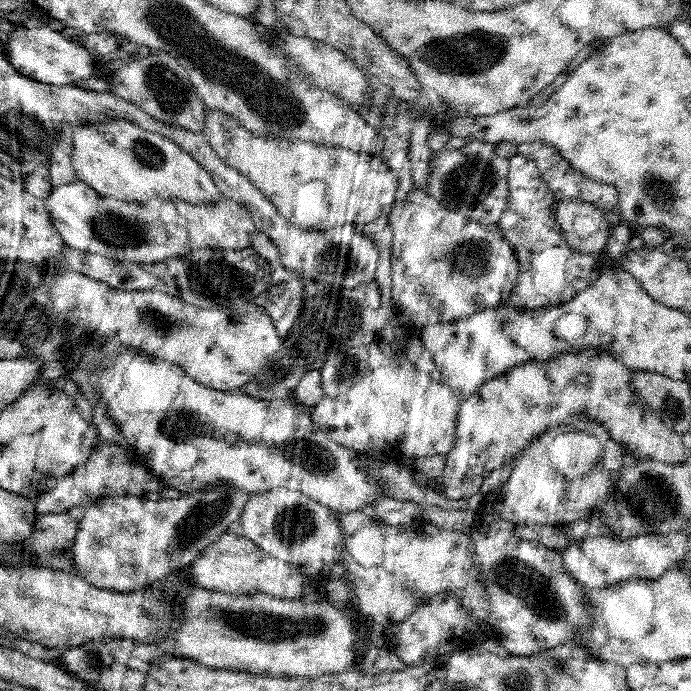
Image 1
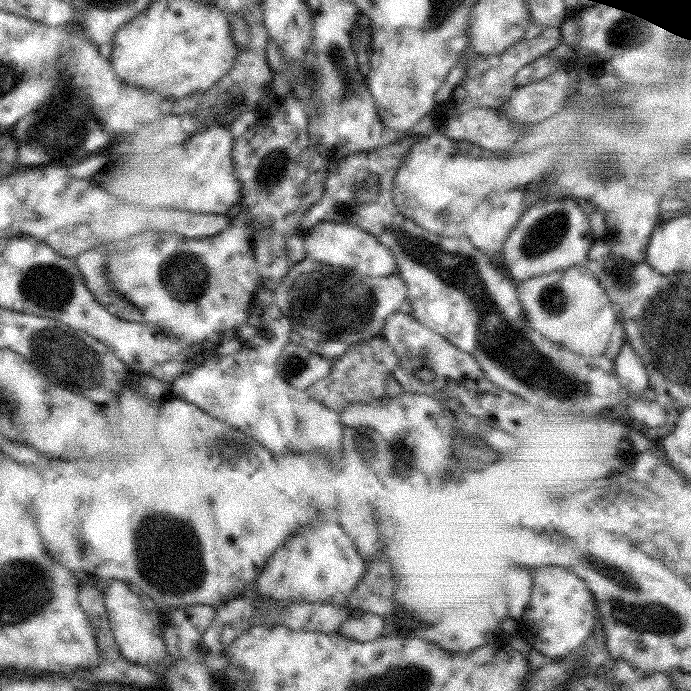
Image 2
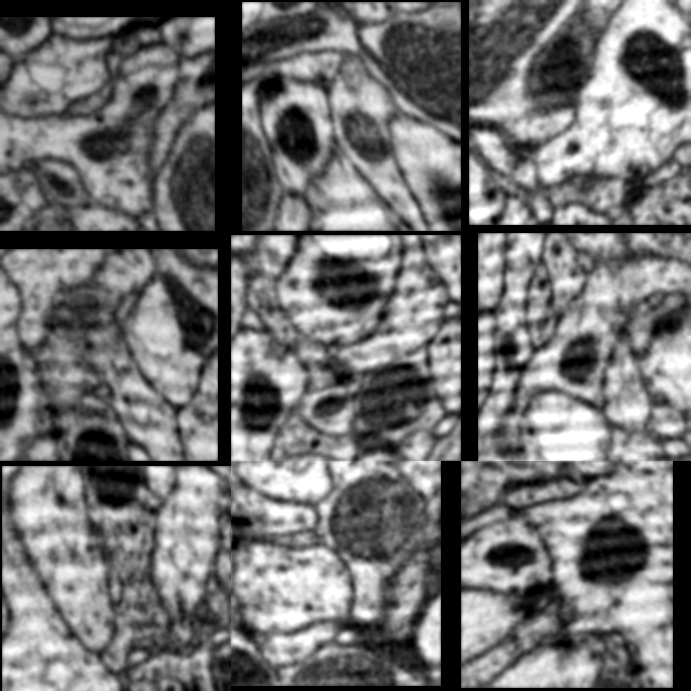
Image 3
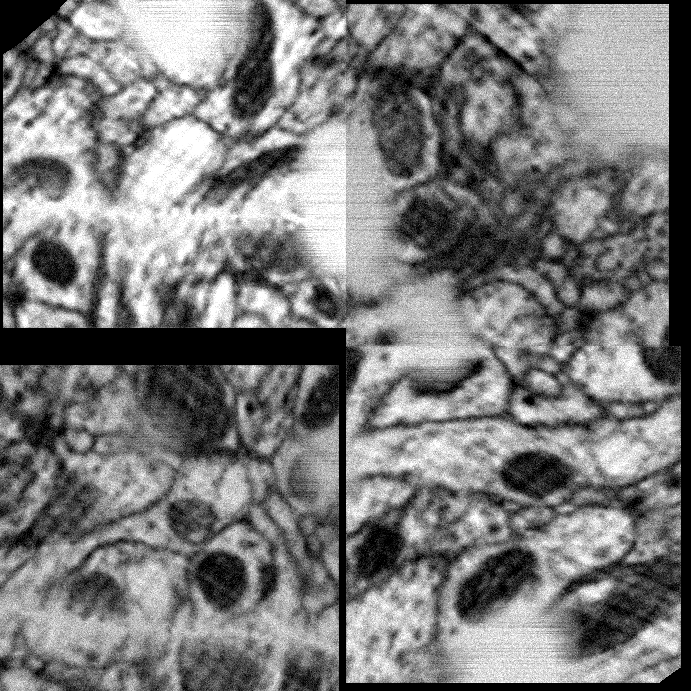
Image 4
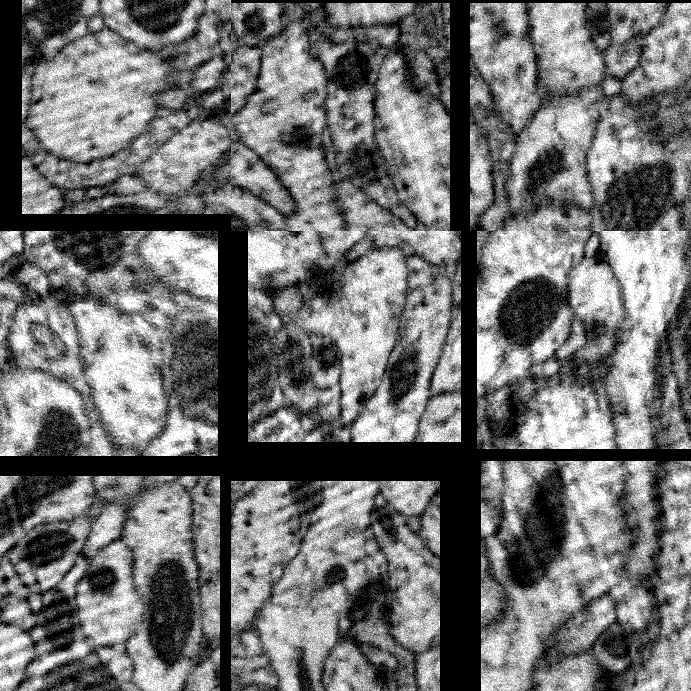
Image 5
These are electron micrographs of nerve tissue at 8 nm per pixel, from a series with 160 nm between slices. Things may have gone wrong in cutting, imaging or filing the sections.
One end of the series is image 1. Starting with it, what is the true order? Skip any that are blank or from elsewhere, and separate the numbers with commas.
1, 5, 2, 4, 3

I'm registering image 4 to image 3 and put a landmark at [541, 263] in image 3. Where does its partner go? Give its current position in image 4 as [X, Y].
[17, 475]

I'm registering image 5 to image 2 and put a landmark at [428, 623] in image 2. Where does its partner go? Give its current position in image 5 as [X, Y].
[417, 588]

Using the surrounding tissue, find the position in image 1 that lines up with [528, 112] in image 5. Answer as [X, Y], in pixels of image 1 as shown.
[607, 591]

